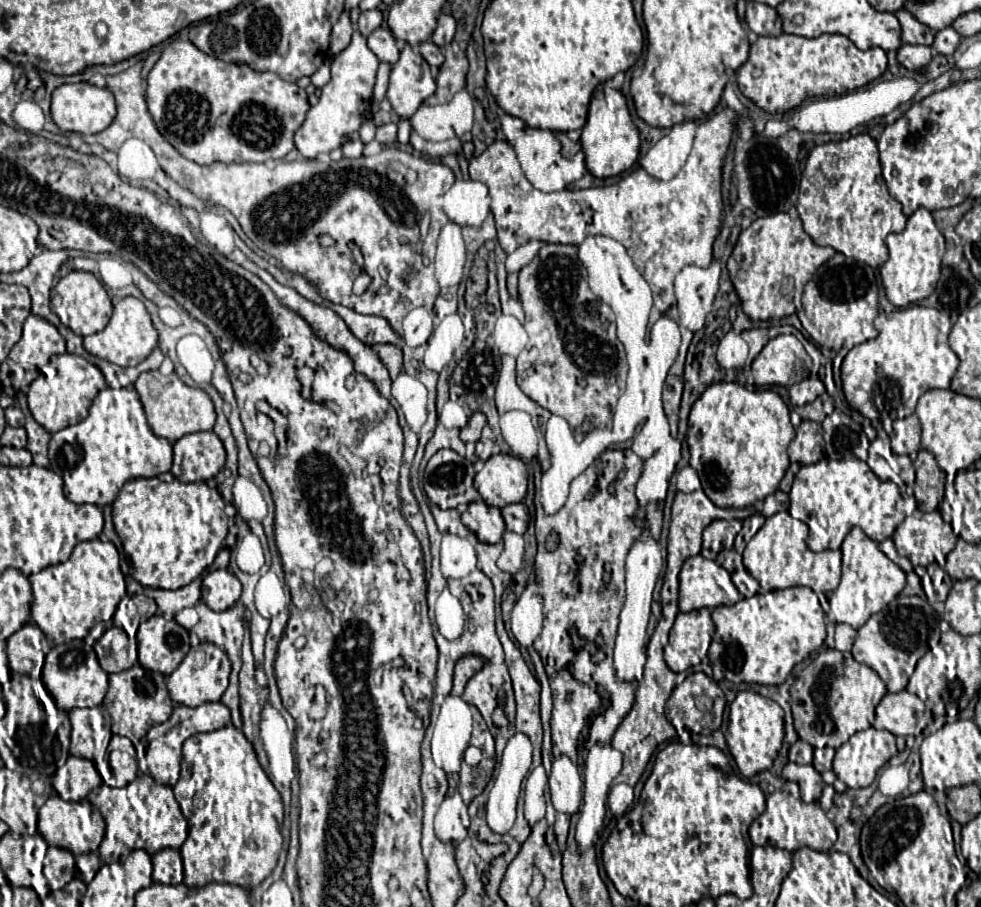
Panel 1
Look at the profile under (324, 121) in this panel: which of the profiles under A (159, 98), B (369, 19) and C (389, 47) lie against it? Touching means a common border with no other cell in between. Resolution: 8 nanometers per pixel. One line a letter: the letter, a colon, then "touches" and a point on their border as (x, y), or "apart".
A: touches (298, 128)
B: touches (361, 33)
C: touches (372, 50)

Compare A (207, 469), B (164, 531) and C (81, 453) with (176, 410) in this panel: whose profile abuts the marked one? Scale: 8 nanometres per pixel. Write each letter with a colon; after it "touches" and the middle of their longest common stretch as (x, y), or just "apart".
A: touches (190, 433)
B: apart
C: touches (146, 417)

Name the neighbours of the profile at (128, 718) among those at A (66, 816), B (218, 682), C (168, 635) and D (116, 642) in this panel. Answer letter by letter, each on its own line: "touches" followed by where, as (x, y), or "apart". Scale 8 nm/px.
A: apart
B: touches (168, 691)
C: touches (151, 670)
D: touches (121, 670)

